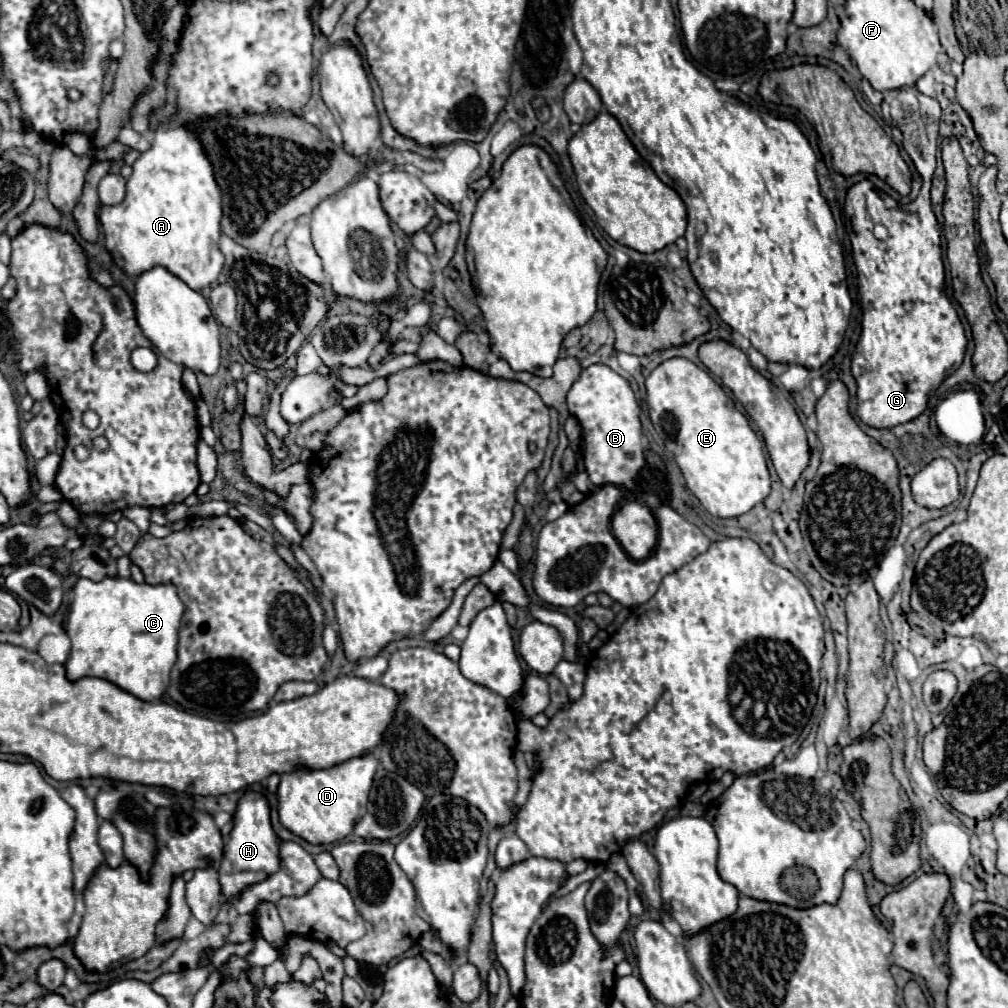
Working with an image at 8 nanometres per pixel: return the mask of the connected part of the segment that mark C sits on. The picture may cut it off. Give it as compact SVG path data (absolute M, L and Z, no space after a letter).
M79 578L73 586L71 610L67 616L65 632L71 638L71 654L65 662L67 678L105 678L119 686L121 690L143 698L145 702L155 702L163 696L171 668L177 660L177 632L181 626L181 616L185 612L185 604L179 600L175 586L171 584L135 584L125 578L103 578L101 582L93 582L89 578Z

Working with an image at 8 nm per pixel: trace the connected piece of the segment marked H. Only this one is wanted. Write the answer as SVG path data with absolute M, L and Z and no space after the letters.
M245 792L239 800L235 812L235 824L225 844L225 856L219 862L219 882L221 892L227 900L235 900L255 882L263 882L263 878L275 874L279 870L279 838L275 836L269 820L269 804L265 796Z

